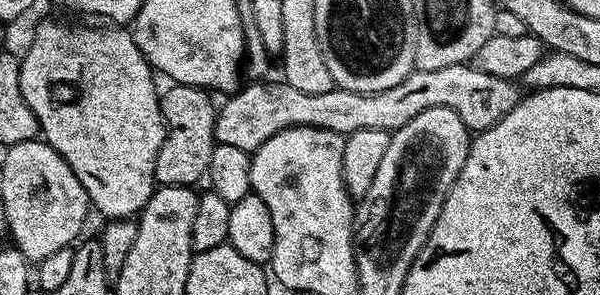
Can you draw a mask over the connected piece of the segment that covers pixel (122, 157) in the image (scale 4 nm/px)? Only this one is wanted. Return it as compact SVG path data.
M46 19L34 31L34 36L30 39L30 48L23 54L20 59L20 93L24 93L24 101L28 101L28 109L38 122L38 130L41 138L76 173L80 185L84 185L86 196L90 198L91 208L95 212L99 211L102 215L107 215L107 220L116 219L129 220L137 216L145 207L147 201L154 196L156 190L156 180L154 170L156 169L156 157L162 148L162 142L166 136L166 122L162 119L162 105L160 102L159 88L154 88L155 72L152 70L150 62L146 60L144 53L137 48L131 32L122 25L98 25L102 27L77 27L74 23L57 23L54 19Z

